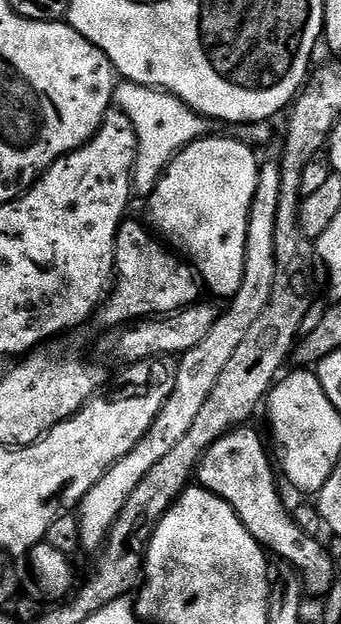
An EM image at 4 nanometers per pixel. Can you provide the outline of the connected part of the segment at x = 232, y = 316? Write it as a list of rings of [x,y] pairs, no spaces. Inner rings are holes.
[[[264,160],[259,166],[257,191],[253,195],[253,203],[249,211],[249,231],[247,232],[247,254],[245,255],[245,279],[241,279],[241,287],[226,302],[227,311],[220,312],[215,318],[213,327],[205,339],[197,347],[178,358],[179,371],[170,384],[167,399],[153,427],[129,453],[115,464],[105,476],[86,493],[77,506],[79,522],[79,543],[85,550],[102,550],[107,542],[109,531],[121,515],[121,507],[129,503],[129,495],[137,491],[141,479],[149,475],[149,470],[160,459],[165,459],[185,435],[189,435],[189,427],[201,415],[201,407],[209,399],[213,387],[217,387],[217,379],[221,379],[221,371],[225,371],[229,359],[233,359],[233,351],[245,340],[249,327],[257,320],[257,315],[265,311],[265,303],[269,303],[269,295],[273,295],[273,287],[279,284],[279,264],[277,263],[277,206],[281,199],[281,171],[278,160]]]

